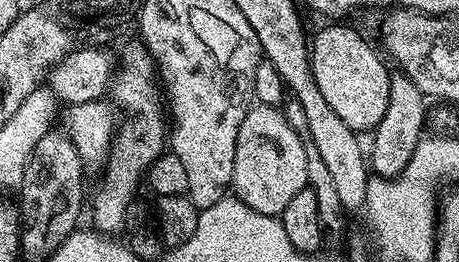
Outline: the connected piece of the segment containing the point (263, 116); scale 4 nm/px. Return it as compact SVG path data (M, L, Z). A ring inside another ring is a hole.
M255 103L240 122L240 134L236 138L236 166L232 170L233 195L260 214L281 217L288 201L310 183L306 169L306 145L307 141L290 125L282 108Z

